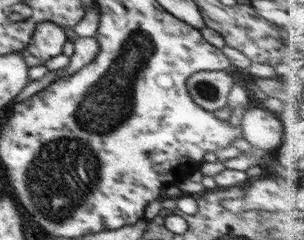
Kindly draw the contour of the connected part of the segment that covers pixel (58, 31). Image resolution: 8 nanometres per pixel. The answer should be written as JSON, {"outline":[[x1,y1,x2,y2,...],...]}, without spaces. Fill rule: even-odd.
{"outline":[[41,22,33,32,26,53,43,60,43,65,51,57,63,53,63,45,67,41,65,31,59,24,53,22]]}

